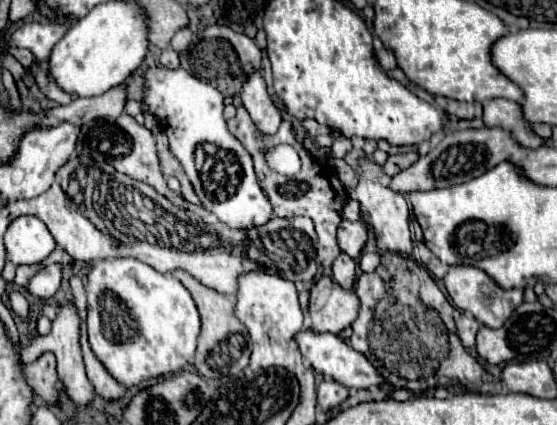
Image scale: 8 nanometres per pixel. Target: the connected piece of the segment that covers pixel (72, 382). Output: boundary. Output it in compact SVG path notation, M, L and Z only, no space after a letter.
M65 303L59 307L57 319L51 325L51 331L45 337L35 337L31 341L29 347L21 350L21 359L23 363L36 361L38 349L45 351L53 351L57 357L57 375L59 381L63 383L63 389L67 393L69 399L73 399L75 405L89 405L93 399L93 387L85 375L85 363L83 363L83 355L81 355L81 345L79 345L79 315L75 311L75 307L71 303Z

